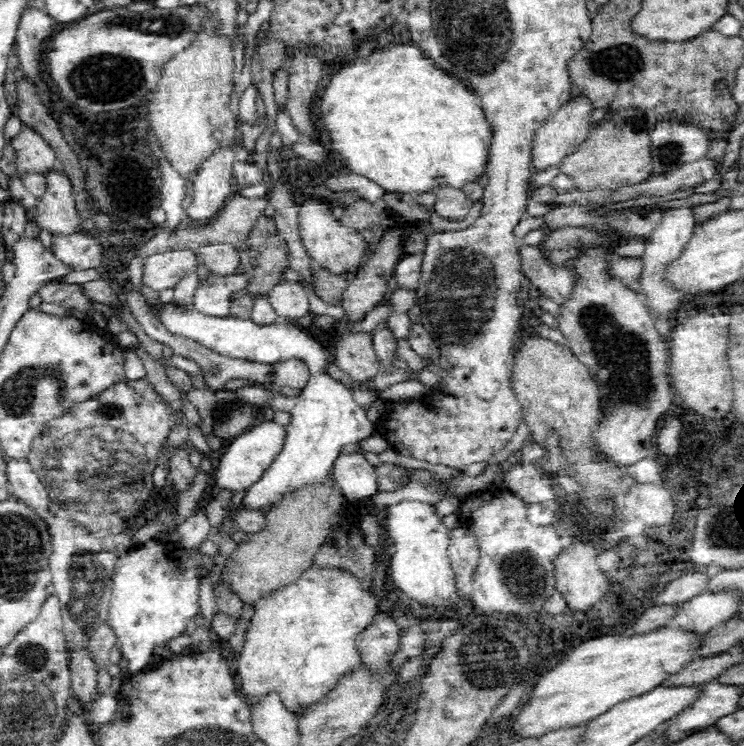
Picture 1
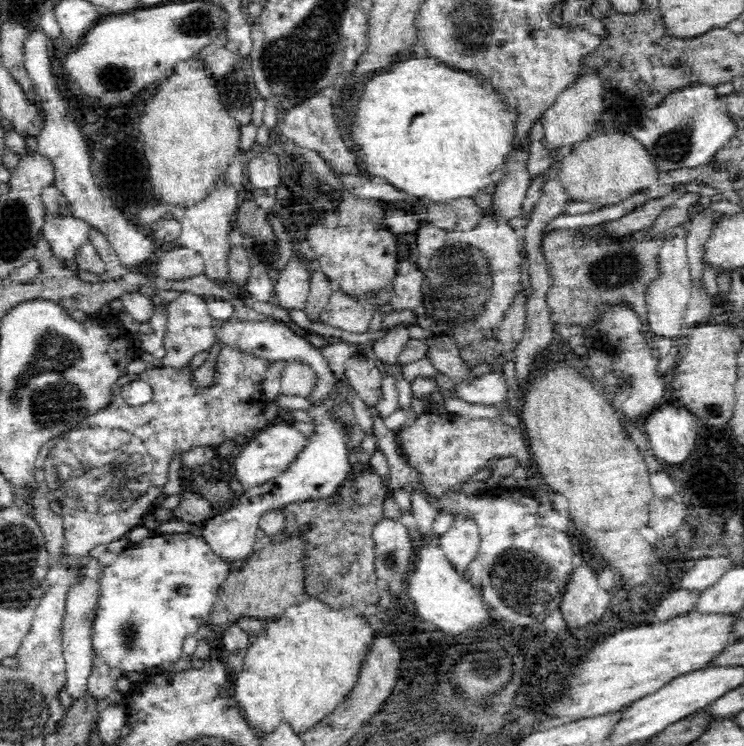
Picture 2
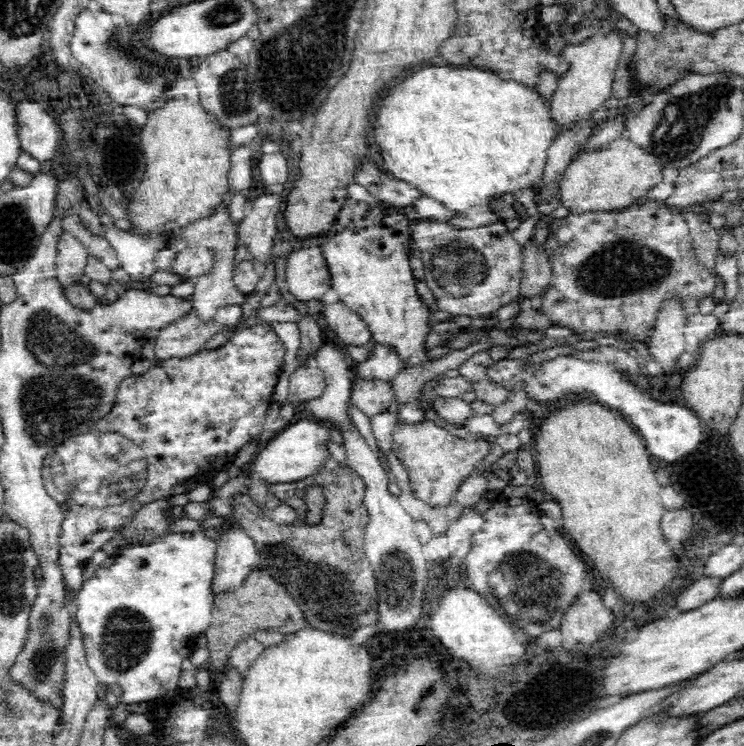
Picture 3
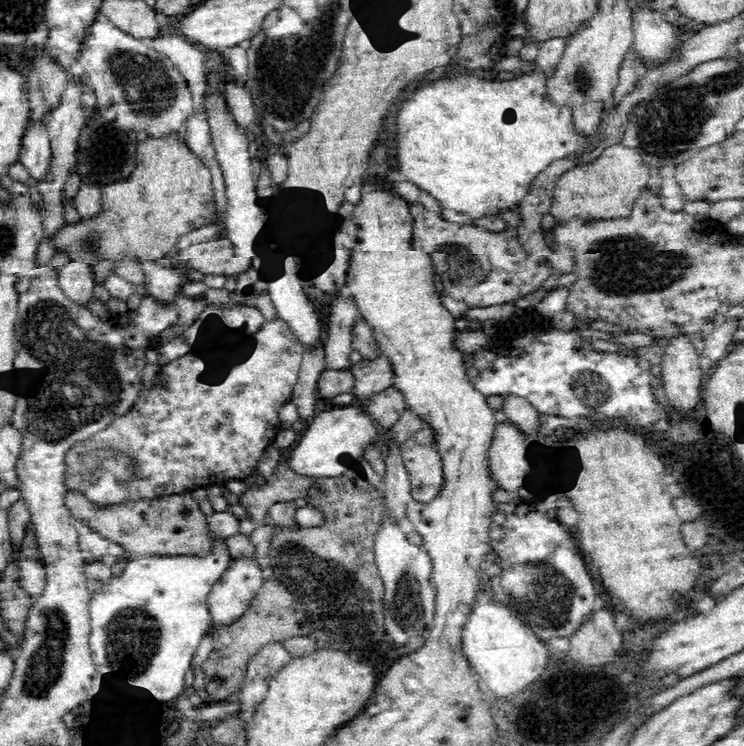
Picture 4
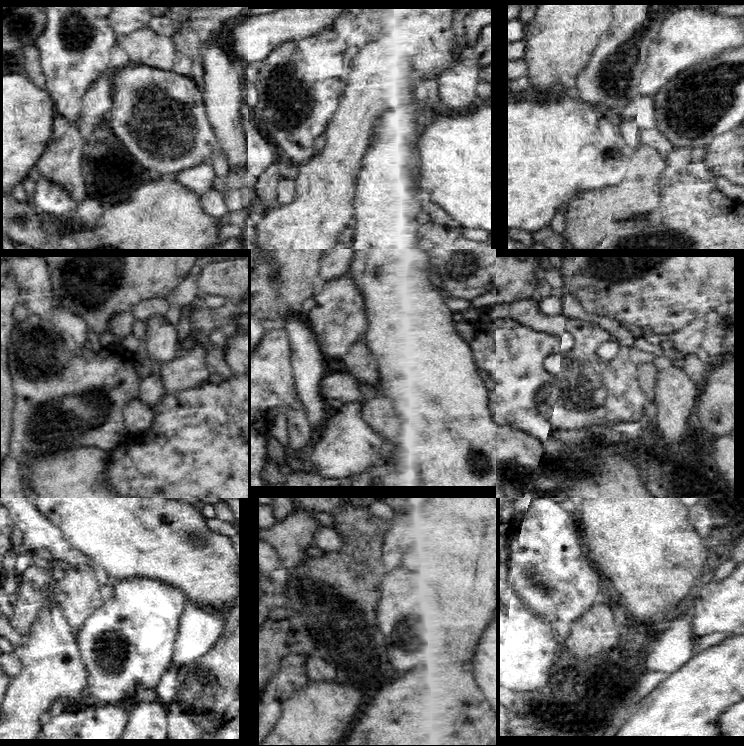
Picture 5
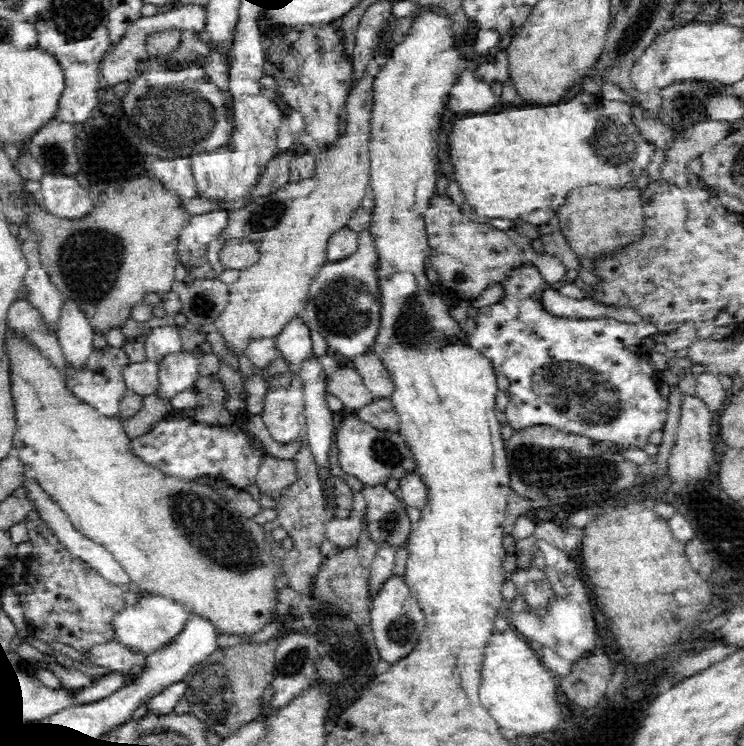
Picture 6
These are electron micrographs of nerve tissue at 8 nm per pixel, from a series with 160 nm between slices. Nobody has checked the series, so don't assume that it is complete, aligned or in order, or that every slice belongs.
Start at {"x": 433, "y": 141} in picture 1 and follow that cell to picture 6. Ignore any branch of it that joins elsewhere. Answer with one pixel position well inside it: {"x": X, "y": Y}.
{"x": 518, "y": 164}

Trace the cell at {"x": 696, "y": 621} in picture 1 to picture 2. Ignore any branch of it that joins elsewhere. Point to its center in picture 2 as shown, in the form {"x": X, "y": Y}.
{"x": 737, "y": 587}

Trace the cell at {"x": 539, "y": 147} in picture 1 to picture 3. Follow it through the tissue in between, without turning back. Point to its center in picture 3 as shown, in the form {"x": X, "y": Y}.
{"x": 593, "y": 64}

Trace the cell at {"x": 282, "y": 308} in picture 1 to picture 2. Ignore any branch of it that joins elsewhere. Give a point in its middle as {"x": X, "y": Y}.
{"x": 292, "y": 290}

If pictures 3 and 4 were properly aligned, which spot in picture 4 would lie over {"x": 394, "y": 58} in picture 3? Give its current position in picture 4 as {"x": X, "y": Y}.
{"x": 386, "y": 59}

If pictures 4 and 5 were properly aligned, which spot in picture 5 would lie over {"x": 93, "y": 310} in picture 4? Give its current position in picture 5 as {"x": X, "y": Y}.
{"x": 83, "y": 334}

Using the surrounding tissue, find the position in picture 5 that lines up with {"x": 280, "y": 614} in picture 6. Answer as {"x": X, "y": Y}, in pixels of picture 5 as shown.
{"x": 288, "y": 628}

